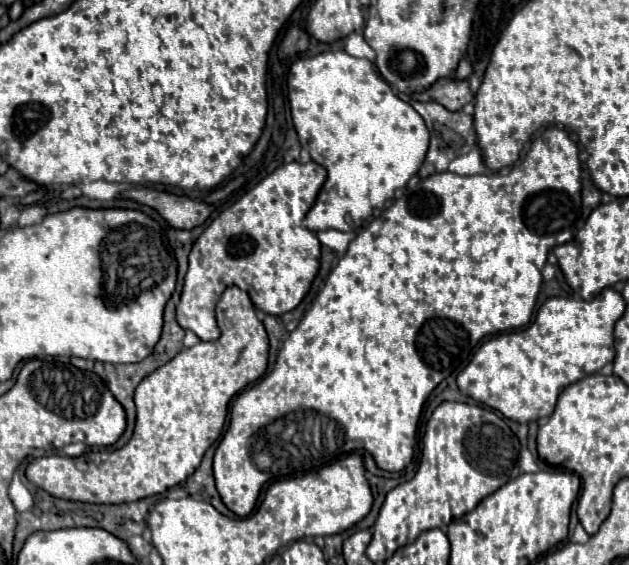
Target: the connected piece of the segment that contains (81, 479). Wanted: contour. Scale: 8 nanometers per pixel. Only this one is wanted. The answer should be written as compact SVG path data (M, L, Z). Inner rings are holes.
M229 286L223 292L223 296L217 302L217 324L221 328L221 336L217 340L199 342L199 336L189 330L183 340L187 348L139 382L139 386L135 388L137 422L131 440L123 448L85 452L79 458L69 456L35 458L25 470L27 480L47 490L51 496L63 500L93 502L93 504L123 504L153 494L161 494L167 488L191 476L195 468L201 464L201 458L207 452L207 448L213 446L213 442L221 436L221 430L224 430L227 421L231 398L249 382L263 376L267 368L267 352L269 352L267 332L261 320L257 318L247 292L239 290L237 286Z

